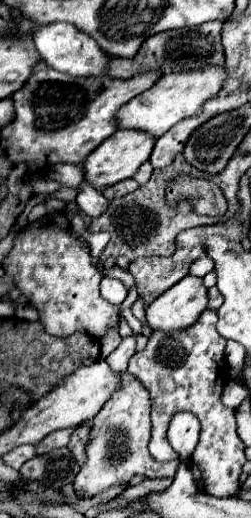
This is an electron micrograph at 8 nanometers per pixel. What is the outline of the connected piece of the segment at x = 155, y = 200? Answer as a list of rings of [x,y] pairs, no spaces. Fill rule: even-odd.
[[[177,156],[173,160],[173,170],[169,170],[169,172],[155,170],[147,184],[139,186],[135,192],[131,192],[123,198],[111,200],[109,210],[105,214],[101,214],[99,218],[91,220],[91,224],[89,224],[91,232],[105,230],[111,234],[111,240],[103,252],[103,258],[127,256],[129,260],[137,260],[143,256],[171,256],[175,252],[175,236],[179,232],[183,232],[185,228],[223,222],[221,218],[205,218],[205,216],[195,214],[195,210],[189,204],[169,206],[165,200],[165,184],[171,178],[171,172],[173,172],[173,176],[179,172],[187,172],[187,162],[183,160],[183,156]]]

